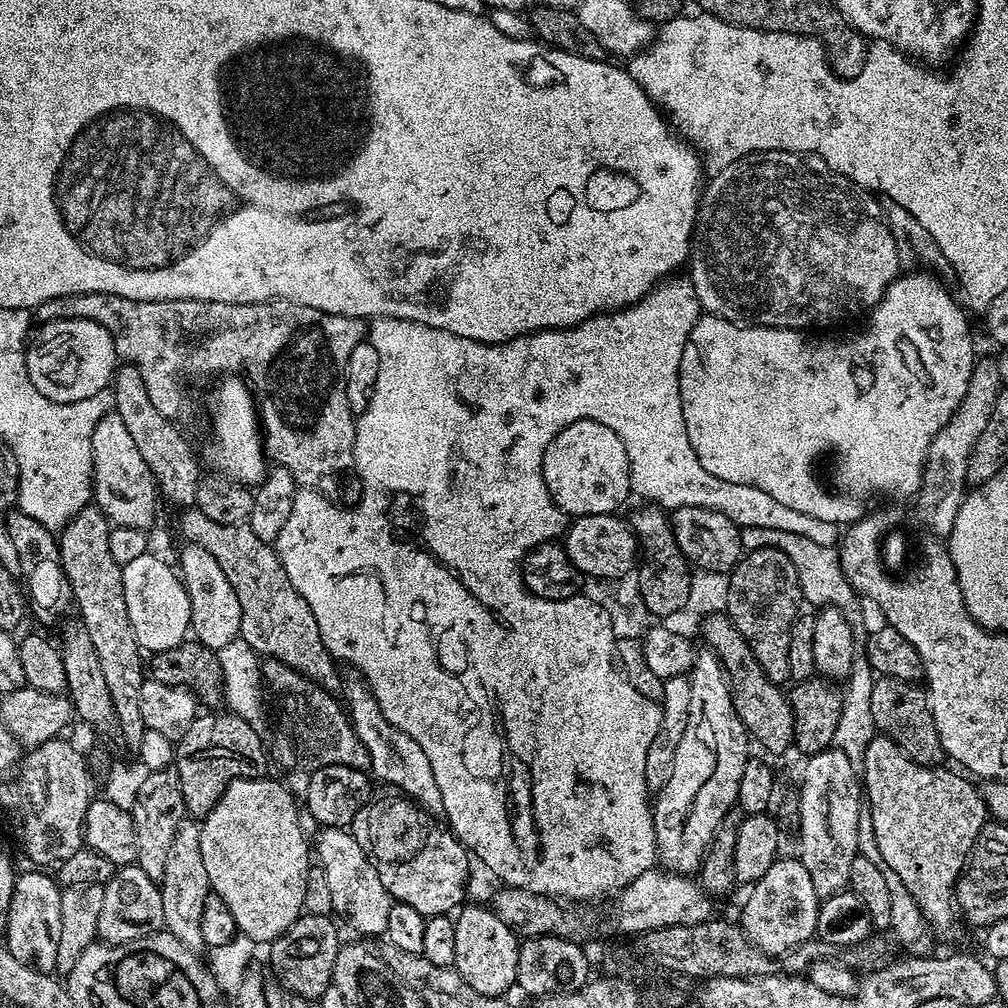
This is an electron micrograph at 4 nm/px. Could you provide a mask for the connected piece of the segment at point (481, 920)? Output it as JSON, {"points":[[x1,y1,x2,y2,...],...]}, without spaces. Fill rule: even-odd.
{"points":[[465,903,455,913,454,926,454,962,455,970,462,974,481,994,503,997,516,982,518,970,518,950,520,940,491,907,480,904]]}

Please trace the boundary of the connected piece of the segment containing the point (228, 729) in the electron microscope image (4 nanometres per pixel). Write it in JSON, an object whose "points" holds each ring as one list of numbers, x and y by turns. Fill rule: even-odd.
{"points":[[216,710,206,715,210,716,204,716,204,714,197,715,196,720,190,722,190,730,186,730,186,734,182,734,182,738,175,741,174,744,174,771,178,774,178,782,182,782,182,808,183,811,192,818,203,818,208,816,212,807,218,802,218,798,222,798,222,794,230,782,234,782,235,780,259,780,265,775,264,752,260,749,262,737,253,731,253,727,251,727,249,723,244,722,242,718,232,715,232,713,227,710]]}

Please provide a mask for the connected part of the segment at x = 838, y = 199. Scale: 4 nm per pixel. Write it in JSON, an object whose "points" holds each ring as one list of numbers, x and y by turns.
{"points":[[751,152,730,166,719,169,712,181,703,185,700,193,700,204,696,208,696,224,692,228,692,250,690,253,690,279,701,309,705,313,721,316,724,320,734,320,737,324,763,324,765,328,799,328,801,330,828,330,831,324,840,324,851,316,863,317,871,313,876,304,883,298,884,292,896,277,901,275,902,267,899,262,898,247,887,223,881,201,873,193,859,186,850,178,838,174,822,158,807,152]]}

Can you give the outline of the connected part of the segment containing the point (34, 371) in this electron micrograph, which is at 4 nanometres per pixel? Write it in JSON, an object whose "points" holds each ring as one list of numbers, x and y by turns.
{"points":[[70,318,50,320,39,327,32,345,27,345,24,354,30,382,34,382,34,390,38,390,38,394,59,404,73,404,105,391,111,385,118,357,114,350,114,338,110,338,98,322]]}

